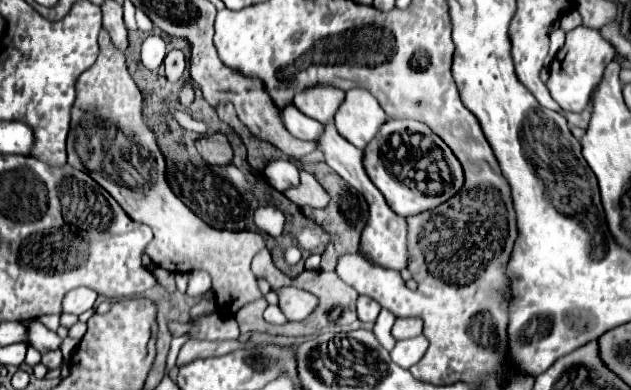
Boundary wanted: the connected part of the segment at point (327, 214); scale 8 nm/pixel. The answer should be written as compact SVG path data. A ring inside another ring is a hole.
M317 162L317 164L303 164L303 170L311 170L311 174L319 180L319 184L327 190L331 202L329 206L325 208L311 208L311 206L303 206L303 214L313 220L315 224L319 224L327 234L329 234L329 244L325 248L325 252L321 254L321 270L335 270L335 264L337 264L337 256L341 254L355 254L357 248L359 248L359 238L361 238L361 232L367 224L367 202L365 198L355 190L351 188L335 170L331 170L325 162Z

